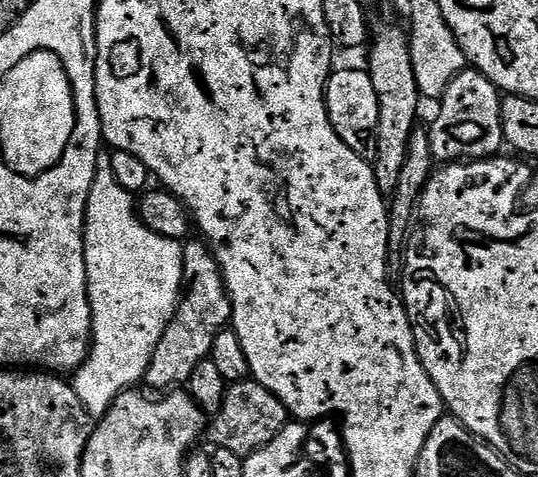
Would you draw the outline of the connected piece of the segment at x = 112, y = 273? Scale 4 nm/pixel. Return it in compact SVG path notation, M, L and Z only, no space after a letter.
M102 154L94 174L94 186L90 186L90 198L84 219L84 253L86 254L86 278L88 279L88 301L92 307L92 339L88 359L77 368L71 381L82 406L93 418L106 415L121 392L127 392L148 375L150 358L176 313L182 291L181 241L162 238L154 234L140 220L137 201L133 193L118 186L114 178L111 155Z

